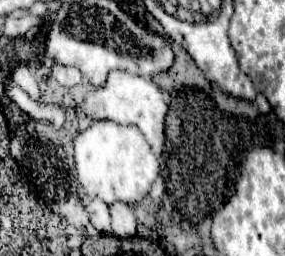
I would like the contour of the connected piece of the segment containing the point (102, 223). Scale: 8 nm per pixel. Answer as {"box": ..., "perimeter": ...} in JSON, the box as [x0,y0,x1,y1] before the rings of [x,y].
{"box":[86,198,110,233],"perimeter":[[[87,198],[86,209],[88,213],[90,213],[92,225],[94,225],[100,233],[106,233],[106,229],[110,229],[110,213],[108,213],[106,203]]]}

